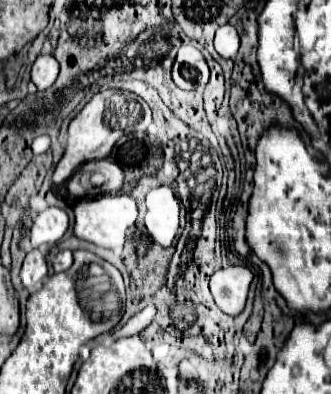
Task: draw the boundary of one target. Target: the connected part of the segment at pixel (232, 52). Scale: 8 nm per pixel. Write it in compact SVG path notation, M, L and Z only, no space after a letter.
M226 24L216 31L214 37L214 48L222 58L234 58L240 46L240 38L233 26Z

